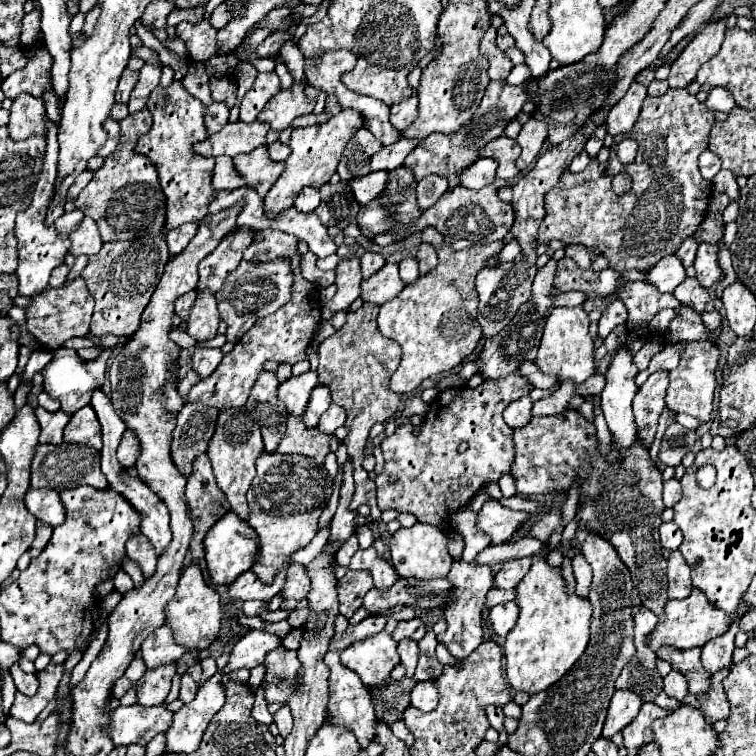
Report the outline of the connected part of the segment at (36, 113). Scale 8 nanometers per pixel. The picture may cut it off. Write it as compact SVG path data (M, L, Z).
M21 94L13 100L11 106L11 118L9 118L9 136L17 140L25 140L31 136L43 136L45 134L45 104L41 98L35 98L31 94Z

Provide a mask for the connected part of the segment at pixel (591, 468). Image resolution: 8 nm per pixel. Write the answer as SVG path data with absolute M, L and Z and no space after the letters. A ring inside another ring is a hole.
M565 410L551 418L533 418L527 426L513 430L513 442L515 458L509 474L515 478L517 492L547 494L567 490L571 478L579 476L579 528L587 526L591 532L611 540L631 572L641 602L655 614L663 614L667 602L667 560L661 556L659 544L661 512L665 510L661 500L663 480L649 458L649 450L637 442L631 454L621 460L611 446L607 458L601 460L595 450L595 426L575 410Z

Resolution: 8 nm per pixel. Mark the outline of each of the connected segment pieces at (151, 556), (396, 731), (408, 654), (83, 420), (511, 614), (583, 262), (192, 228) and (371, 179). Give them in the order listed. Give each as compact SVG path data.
M139 534L139 538L131 538L131 542L127 542L127 558L133 560L145 578L151 578L151 574L155 574L157 568L157 554L153 550L153 546L147 542L147 538L143 538L143 534Z
M398 720L391 724L390 726L393 734L397 736L399 739L403 740L407 747L410 748L415 741L414 736L407 730L403 721Z
M403 638L399 642L399 656L401 656L401 664L407 670L407 676L413 676L413 672L417 668L417 658L419 658L417 642L413 638Z
M83 406L71 416L69 424L65 426L63 442L85 444L95 450L101 450L101 426L91 406Z
M507 602L507 604L497 604L497 606L493 606L491 612L489 612L493 630L495 630L499 636L505 636L505 634L515 626L517 614L519 614L519 608L515 606L515 602Z
M567 246L565 254L569 258L573 258L577 262L577 266L581 266L585 270L591 268L591 264L593 264L593 252L589 248L585 248L585 246Z
M195 222L183 224L183 226L173 228L173 230L167 230L165 238L167 238L167 244L169 244L169 252L179 254L183 248L187 248L187 244L191 242L191 238L195 234L197 234L197 224Z
M369 172L361 178L351 178L349 186L357 198L359 204L371 202L371 198L379 196L383 192L383 186L387 182L387 172Z

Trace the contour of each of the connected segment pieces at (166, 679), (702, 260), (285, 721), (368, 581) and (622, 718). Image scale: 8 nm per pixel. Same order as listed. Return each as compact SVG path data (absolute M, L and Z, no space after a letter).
M161 664L157 668L149 668L145 676L137 682L137 696L139 704L143 706L157 706L163 704L163 700L169 694L171 678L177 674L177 664Z
M701 242L695 258L695 270L697 270L697 280L703 288L713 290L719 280L723 278L723 268L719 264L719 244L713 242Z
M283 706L277 714L275 714L275 724L279 728L279 734L285 738L287 734L291 734L291 728L293 728L293 716L289 712L287 706Z
M347 570L347 574L337 582L339 612L345 618L351 618L353 612L361 606L363 596L373 588L373 578L369 570Z
M615 690L607 712L607 720L603 726L603 736L611 738L613 734L621 732L637 716L641 704L643 704L643 698L633 690Z

